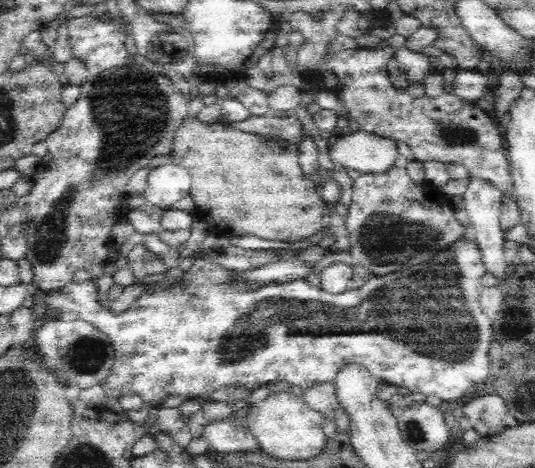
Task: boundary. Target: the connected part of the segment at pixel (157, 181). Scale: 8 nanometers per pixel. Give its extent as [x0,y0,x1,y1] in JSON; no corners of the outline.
[144,162,190,210]

